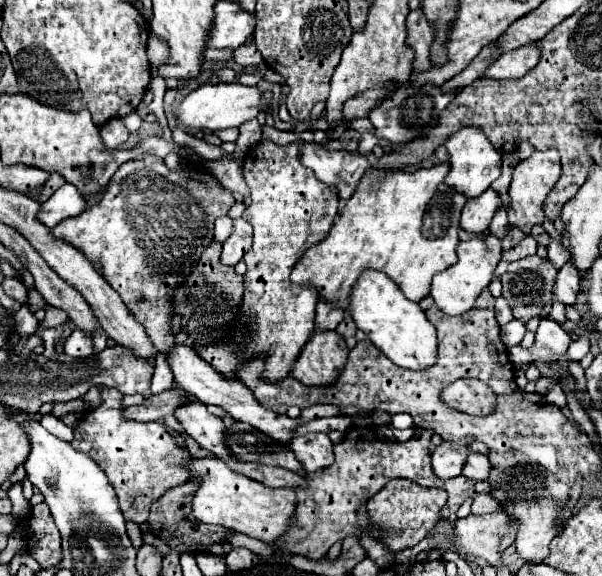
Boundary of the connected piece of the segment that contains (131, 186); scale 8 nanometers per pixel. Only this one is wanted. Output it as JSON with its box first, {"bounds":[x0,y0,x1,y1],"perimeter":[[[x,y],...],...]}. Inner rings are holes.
{"bounds":[52,155,234,351],"perimeter":[[[146,155],[138,161],[124,163],[114,173],[98,205],[58,223],[52,233],[102,265],[106,281],[146,327],[158,351],[168,351],[174,343],[170,335],[172,289],[198,263],[202,251],[212,241],[214,219],[226,215],[234,201],[212,173],[202,169],[198,171],[198,179],[192,179],[188,171],[168,169],[163,159],[158,162],[158,157]],[[158,171],[166,183],[172,179],[170,187],[158,189]]]}

